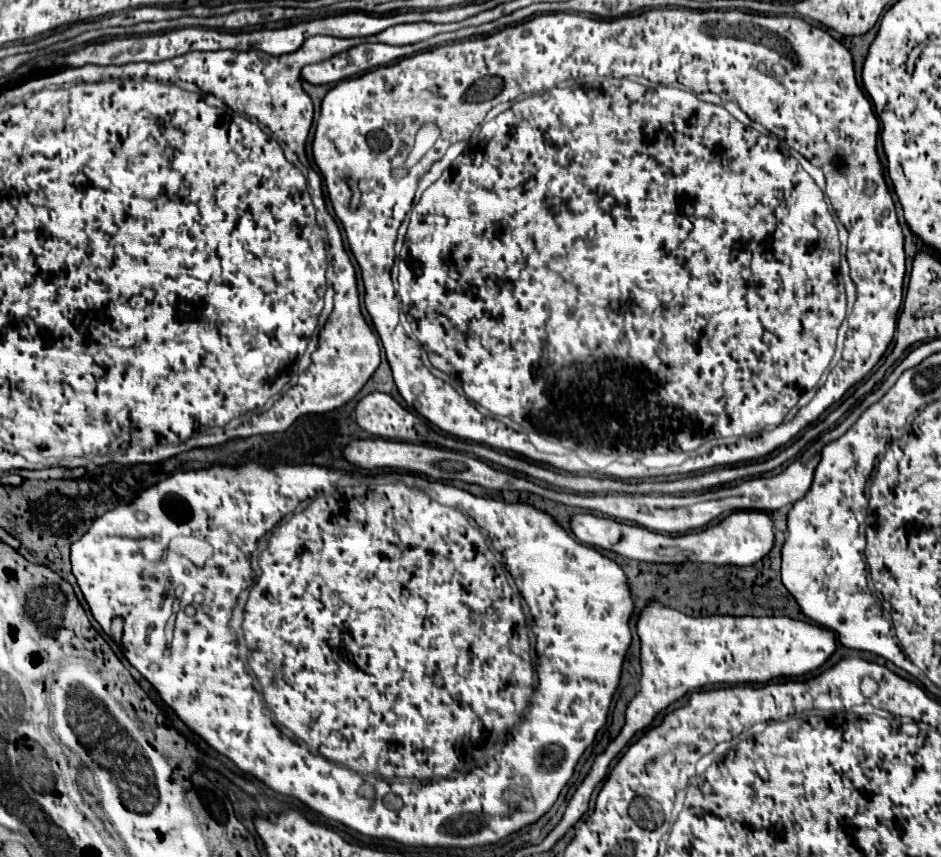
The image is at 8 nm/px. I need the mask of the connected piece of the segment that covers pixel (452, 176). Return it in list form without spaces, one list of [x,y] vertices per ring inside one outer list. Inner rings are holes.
[[[666,7],[666,8],[661,8],[661,9],[651,9],[651,10],[647,10],[647,11],[644,11],[644,12],[641,12],[641,13],[639,13],[639,14],[634,14],[634,16],[622,16],[622,18],[616,18],[616,20],[598,20],[598,18],[588,18],[588,16],[584,16],[584,14],[564,14],[564,12],[560,12],[560,14],[542,14],[542,16],[534,16],[534,18],[530,18],[530,20],[526,20],[526,22],[520,22],[520,24],[514,24],[514,26],[508,26],[508,28],[504,28],[504,30],[500,30],[500,32],[494,32],[494,34],[490,34],[490,36],[484,36],[484,38],[474,38],[474,40],[464,40],[464,42],[452,42],[452,44],[444,44],[444,46],[436,46],[436,48],[432,48],[432,50],[424,50],[424,52],[420,52],[420,54],[414,54],[414,56],[408,56],[408,58],[402,58],[402,60],[398,60],[398,62],[394,62],[394,64],[388,64],[388,66],[380,66],[380,68],[374,68],[374,70],[370,70],[370,72],[366,72],[366,74],[362,74],[362,76],[354,76],[354,78],[348,78],[348,80],[344,80],[344,82],[338,82],[338,84],[336,84],[336,86],[334,86],[334,88],[332,88],[332,90],[330,90],[330,92],[328,92],[328,94],[326,94],[326,98],[324,98],[324,100],[322,100],[322,112],[320,112],[320,122],[318,122],[318,124],[316,124],[316,134],[314,134],[314,142],[312,142],[312,154],[314,154],[314,162],[316,162],[316,166],[318,166],[318,168],[320,168],[320,174],[322,174],[322,176],[324,176],[324,182],[326,182],[326,188],[328,188],[328,194],[330,194],[330,200],[332,200],[332,206],[334,206],[334,212],[336,212],[336,216],[338,216],[338,218],[340,218],[340,220],[342,220],[342,226],[344,226],[344,230],[346,230],[346,238],[348,238],[348,244],[350,244],[350,250],[352,250],[352,254],[354,254],[354,258],[356,258],[356,262],[358,262],[358,266],[360,266],[360,272],[362,272],[362,280],[363,280],[363,282],[364,282],[364,288],[366,288],[366,298],[364,298],[364,304],[366,304],[366,310],[368,310],[368,314],[370,314],[370,318],[372,318],[372,322],[374,322],[374,326],[376,326],[376,330],[378,330],[378,334],[380,334],[380,340],[382,340],[382,346],[384,346],[384,350],[386,350],[386,358],[388,358],[388,364],[390,364],[390,368],[392,368],[392,374],[394,374],[394,382],[396,382],[396,388],[398,388],[398,392],[400,392],[400,394],[402,394],[402,398],[404,398],[404,400],[406,400],[406,404],[408,404],[408,406],[410,406],[410,408],[412,408],[412,410],[416,410],[416,412],[418,412],[418,414],[420,414],[420,416],[424,416],[424,418],[426,418],[426,420],[428,420],[428,422],[430,422],[430,424],[434,424],[434,426],[436,426],[436,428],[440,428],[440,430],[444,430],[444,432],[446,432],[446,434],[452,434],[452,436],[456,436],[456,438],[462,438],[462,440],[470,440],[470,442],[478,442],[478,444],[486,444],[486,446],[490,446],[490,448],[494,448],[494,450],[506,450],[506,452],[514,452],[514,454],[518,454],[518,456],[522,456],[522,458],[526,458],[526,460],[534,460],[534,462],[544,462],[544,464],[546,464],[546,466],[552,466],[552,468],[560,468],[560,470],[566,470],[566,472],[570,472],[570,474],[576,474],[576,475],[578,475],[578,474],[579,474],[579,475],[585,475],[585,474],[590,474],[590,475],[596,475],[596,476],[617,476],[617,477],[612,477],[612,478],[615,478],[615,479],[620,479],[620,480],[639,480],[639,479],[641,479],[641,478],[650,478],[650,477],[652,477],[652,478],[656,478],[656,477],[657,477],[657,476],[669,476],[669,475],[686,475],[686,474],[690,474],[690,472],[698,472],[698,470],[706,470],[706,468],[714,468],[714,466],[724,466],[724,464],[738,464],[738,463],[744,463],[744,462],[750,462],[750,460],[758,460],[758,458],[762,458],[762,457],[765,457],[765,456],[767,456],[767,455],[769,455],[769,454],[770,454],[770,453],[772,453],[772,452],[774,452],[774,451],[775,451],[775,450],[776,450],[776,449],[778,449],[778,447],[783,447],[783,446],[786,446],[786,444],[788,444],[788,442],[790,442],[790,440],[792,440],[792,438],[794,438],[794,436],[796,436],[796,434],[798,434],[798,432],[800,432],[800,430],[804,430],[804,428],[806,428],[806,426],[810,426],[810,424],[812,424],[812,422],[816,422],[816,420],[818,420],[818,418],[820,418],[820,414],[822,414],[822,412],[824,412],[824,410],[826,410],[826,408],[828,408],[828,406],[832,406],[832,404],[834,404],[834,402],[838,402],[838,400],[840,400],[840,398],[842,398],[842,396],[844,396],[844,394],[846,394],[846,390],[848,390],[848,388],[852,388],[852,386],[854,386],[854,384],[858,384],[858,382],[860,382],[860,380],[862,380],[862,378],[864,378],[864,376],[866,376],[866,374],[868,374],[868,372],[870,372],[870,370],[872,370],[872,368],[874,368],[874,366],[876,366],[876,364],[878,364],[878,360],[880,360],[880,358],[882,358],[882,356],[884,356],[884,352],[886,352],[886,348],[888,348],[888,344],[890,344],[890,342],[892,342],[892,336],[894,336],[894,330],[896,330],[896,316],[898,316],[898,310],[900,310],[900,306],[902,306],[902,284],[904,284],[904,277],[905,277],[905,274],[906,274],[906,263],[905,263],[905,251],[904,251],[904,234],[902,234],[902,228],[900,228],[900,222],[898,222],[898,218],[896,218],[896,206],[894,206],[894,200],[892,200],[892,196],[890,196],[890,192],[888,192],[888,186],[886,186],[886,180],[884,180],[884,166],[882,166],[882,162],[880,162],[880,156],[878,156],[878,152],[876,152],[876,138],[878,138],[878,120],[876,120],[876,116],[874,116],[874,112],[872,112],[872,106],[870,106],[870,102],[868,102],[868,98],[866,98],[866,96],[864,96],[864,92],[862,92],[862,90],[860,90],[860,88],[858,88],[858,82],[856,82],[856,74],[854,74],[854,64],[852,64],[852,54],[850,54],[850,52],[848,52],[848,50],[846,50],[846,48],[844,48],[844,46],[842,46],[842,44],[840,44],[840,42],[838,42],[838,40],[834,40],[834,38],[832,38],[832,36],[830,36],[830,34],[828,34],[828,32],[824,32],[824,30],[822,30],[822,28],[816,28],[816,26],[810,26],[810,24],[808,24],[808,22],[804,22],[804,20],[802,20],[802,18],[796,18],[796,16],[789,16],[789,15],[766,15],[766,14],[759,14],[759,13],[756,13],[756,12],[742,12],[742,11],[740,11],[740,10],[726,10],[726,11],[725,11],[725,12],[724,12],[724,14],[709,14],[709,11],[711,11],[711,10],[709,10],[709,9],[708,9],[708,10],[703,10],[703,11],[701,11],[701,12],[700,12],[700,11],[697,11],[697,10],[689,10],[689,9],[683,9],[683,8],[678,8],[678,9],[677,9],[677,8],[671,8],[671,9],[668,9],[668,10],[667,10],[667,7]],[[398,122],[404,122],[404,126],[402,126],[402,128],[396,128],[396,124],[398,124]],[[424,124],[436,124],[436,126],[438,126],[438,130],[440,130],[440,138],[438,138],[438,140],[436,140],[436,142],[435,142],[435,144],[434,144],[434,154],[424,154],[424,156],[422,156],[422,160],[420,160],[420,162],[418,162],[418,164],[416,164],[416,166],[414,166],[414,168],[410,168],[410,170],[408,170],[408,174],[406,174],[406,176],[404,176],[404,178],[398,178],[398,180],[396,180],[396,178],[394,178],[394,176],[392,176],[392,170],[394,170],[394,168],[400,168],[400,166],[404,166],[404,162],[406,162],[406,154],[408,154],[408,152],[410,152],[410,148],[412,148],[412,144],[414,144],[414,136],[416,136],[416,132],[418,132],[418,130],[420,130],[420,128],[422,128],[422,126],[424,126]],[[758,124],[762,124],[762,126],[764,126],[764,128],[766,128],[766,130],[770,130],[770,132],[772,132],[772,134],[776,134],[776,136],[778,136],[778,138],[780,138],[780,140],[782,140],[782,142],[780,142],[780,140],[778,140],[778,138],[770,138],[770,136],[766,136],[766,134],[760,134],[760,132],[756,132],[756,130],[754,130],[754,128],[756,128],[756,125],[758,125]],[[508,132],[516,132],[516,134],[514,134],[514,140],[510,140],[510,144],[508,144]],[[784,142],[786,142],[786,144],[788,144],[788,146],[790,146],[790,148],[794,148],[794,150],[798,150],[798,152],[800,152],[800,154],[802,154],[802,156],[804,156],[804,158],[806,158],[806,160],[808,160],[808,162],[812,162],[812,164],[814,164],[814,166],[820,166],[820,168],[822,168],[822,170],[824,170],[824,176],[826,176],[826,194],[828,194],[828,198],[830,198],[830,202],[832,202],[832,208],[834,208],[834,212],[836,212],[836,216],[838,216],[838,220],[840,220],[840,224],[842,224],[842,226],[844,226],[844,228],[846,228],[846,230],[848,230],[848,252],[846,252],[846,260],[848,260],[848,264],[850,264],[850,276],[852,276],[852,280],[854,280],[854,284],[856,284],[856,304],[854,304],[854,310],[852,310],[852,314],[850,314],[850,318],[848,318],[848,334],[846,334],[846,342],[844,342],[844,343],[837,343],[837,340],[836,340],[836,334],[837,334],[837,332],[838,332],[838,328],[840,328],[840,324],[842,324],[842,320],[844,320],[844,280],[842,280],[842,272],[840,272],[840,240],[838,240],[838,230],[836,230],[836,224],[834,224],[834,220],[832,220],[832,214],[830,214],[830,212],[828,212],[828,205],[827,205],[827,204],[826,204],[826,202],[825,202],[825,198],[824,198],[824,196],[822,196],[822,190],[821,190],[821,189],[820,189],[820,188],[818,188],[818,186],[816,186],[816,184],[814,184],[814,180],[812,180],[812,178],[810,178],[810,176],[808,176],[808,174],[806,174],[806,172],[804,172],[804,168],[802,168],[802,166],[800,166],[800,162],[798,162],[798,160],[796,160],[796,158],[792,158],[792,156],[790,156],[790,154],[788,154],[788,146],[784,146]],[[402,146],[406,146],[406,148],[408,148],[408,152],[402,152],[402,154],[400,154],[400,148],[402,148]],[[412,198],[414,198],[414,204],[416,204],[416,203],[417,203],[417,202],[418,202],[418,201],[419,201],[419,200],[420,200],[420,202],[418,202],[418,204],[416,204],[416,206],[414,206],[414,210],[412,210],[412,214],[410,214],[410,224],[408,224],[408,232],[406,232],[406,238],[404,238],[404,244],[406,244],[406,248],[408,248],[408,256],[404,256],[404,258],[402,258],[402,260],[400,260],[400,274],[398,274],[398,284],[400,284],[400,288],[398,288],[398,290],[397,290],[397,291],[396,291],[396,289],[395,289],[395,288],[394,288],[394,286],[393,286],[393,281],[392,281],[392,278],[390,278],[390,270],[392,270],[392,264],[394,264],[394,244],[396,244],[396,234],[398,234],[398,228],[400,228],[400,224],[402,224],[402,220],[404,220],[404,218],[406,218],[406,214],[408,214],[408,208],[410,208],[410,206],[412,206]],[[778,266],[780,266],[780,272],[782,272],[782,284],[784,284],[784,286],[786,286],[786,290],[782,290],[782,288],[780,288],[780,294],[778,294],[778,298],[776,298],[776,304],[772,304],[772,282],[776,282],[776,268],[778,268]],[[406,334],[416,334],[416,338],[418,338],[418,342],[420,342],[420,346],[422,346],[422,348],[424,348],[424,349],[423,349],[423,353],[422,353],[422,348],[420,348],[420,346],[418,346],[418,344],[416,344],[416,342],[412,342],[412,340],[410,340],[410,338],[408,338],[408,336],[406,336]],[[474,352],[478,352],[478,362],[480,362],[480,374],[478,374],[478,362],[476,362],[476,370],[460,370],[460,372],[458,372],[458,368],[460,368],[460,364],[468,364],[468,362],[466,362],[466,356],[468,356],[468,358],[474,358]],[[830,365],[831,365],[831,370],[830,370],[830,371],[829,371],[829,373],[830,373],[830,374],[828,374],[828,376],[827,376],[827,377],[828,377],[828,380],[826,380],[826,384],[824,384],[824,385],[823,385],[823,386],[822,386],[822,388],[821,388],[821,387],[819,387],[819,381],[820,381],[820,376],[822,376],[822,374],[824,374],[824,370],[826,370],[826,368],[828,368],[828,367],[829,367],[829,366],[830,366]],[[468,372],[474,372],[474,374],[472,374],[472,380],[474,380],[474,378],[476,378],[476,374],[478,374],[478,378],[480,378],[480,380],[478,380],[478,384],[480,384],[480,386],[478,386],[478,384],[470,384],[470,382],[466,382],[466,380],[468,380]],[[449,378],[450,378],[450,380],[452,380],[452,382],[456,382],[456,384],[458,384],[458,386],[460,386],[460,384],[462,384],[462,382],[466,382],[466,390],[464,390],[464,393],[463,393],[463,392],[462,392],[462,390],[460,390],[460,389],[459,389],[459,388],[458,388],[458,387],[456,387],[456,386],[455,386],[455,385],[454,385],[454,384],[452,384],[452,386],[453,386],[453,388],[452,388],[452,386],[450,386],[450,384],[451,384],[451,383],[450,383],[450,382],[449,382]],[[514,418],[524,418],[524,420],[528,420],[528,422],[530,422],[530,424],[532,424],[532,426],[534,426],[534,428],[538,428],[538,430],[544,430],[544,432],[550,432],[550,434],[554,434],[554,436],[553,436],[553,435],[548,435],[548,434],[546,434],[546,433],[540,433],[540,432],[537,432],[537,431],[536,431],[536,430],[534,430],[534,429],[533,429],[533,428],[530,428],[530,429],[526,429],[526,428],[524,428],[524,427],[523,427],[523,426],[522,426],[522,425],[521,425],[521,424],[519,424],[519,423],[518,423],[518,422],[516,422],[516,421],[515,421],[515,419],[514,419]],[[672,430],[692,430],[692,434],[689,434],[689,433],[687,433],[687,432],[684,432],[684,431],[679,431],[679,432],[675,432],[675,433],[671,433],[671,436],[670,436],[670,445],[669,445],[669,450],[668,450],[668,452],[667,452],[667,453],[666,453],[666,454],[664,454],[664,455],[661,455],[661,456],[657,456],[657,455],[656,455],[656,454],[655,454],[655,453],[654,453],[654,451],[653,451],[653,450],[654,450],[654,448],[656,448],[656,446],[658,446],[658,442],[664,442],[664,440],[666,440],[666,434],[670,434],[670,432],[672,432]]]

